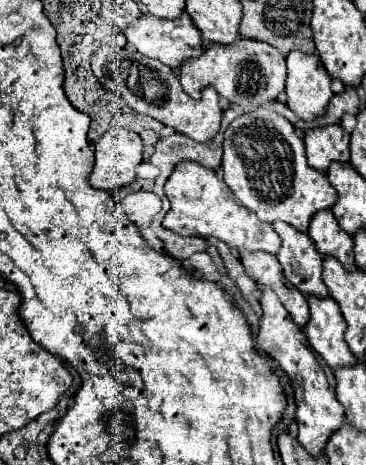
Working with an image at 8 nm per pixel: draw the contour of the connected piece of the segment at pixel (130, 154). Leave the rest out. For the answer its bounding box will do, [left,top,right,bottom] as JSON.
[90,127,142,193]

